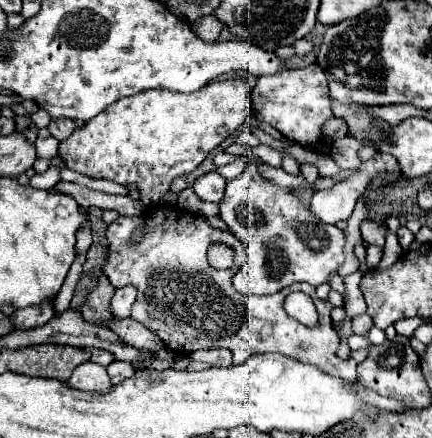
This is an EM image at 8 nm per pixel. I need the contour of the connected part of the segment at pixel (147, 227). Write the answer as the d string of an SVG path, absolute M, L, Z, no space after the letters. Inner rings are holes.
M159 205L149 215L119 217L107 227L107 239L109 257L103 273L113 285L133 285L137 289L131 317L155 333L171 351L189 355L199 349L225 347L233 353L233 365L241 365L251 353L281 353L315 365L327 375L355 381L357 363L351 357L341 361L335 355L339 335L329 317L331 303L319 299L309 283L293 283L273 295L239 293L231 277L243 263L243 245L229 231L211 227L203 215L179 211L175 205ZM135 229L143 229L141 241L131 241ZM215 243L225 243L235 251L233 267L215 269L209 265L207 251ZM293 291L303 291L313 299L319 313L315 327L305 327L285 313L283 301Z

